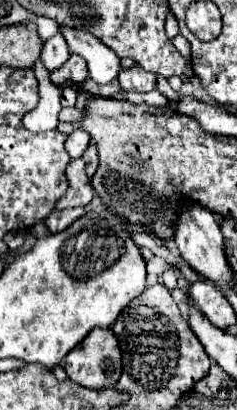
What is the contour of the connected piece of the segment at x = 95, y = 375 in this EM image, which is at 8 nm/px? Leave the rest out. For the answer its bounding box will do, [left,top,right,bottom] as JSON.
[65,329,121,389]

